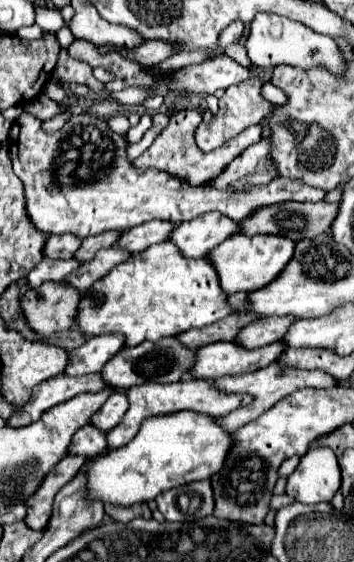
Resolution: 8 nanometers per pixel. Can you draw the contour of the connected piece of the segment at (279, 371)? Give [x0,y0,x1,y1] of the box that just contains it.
[216,363,338,431]

